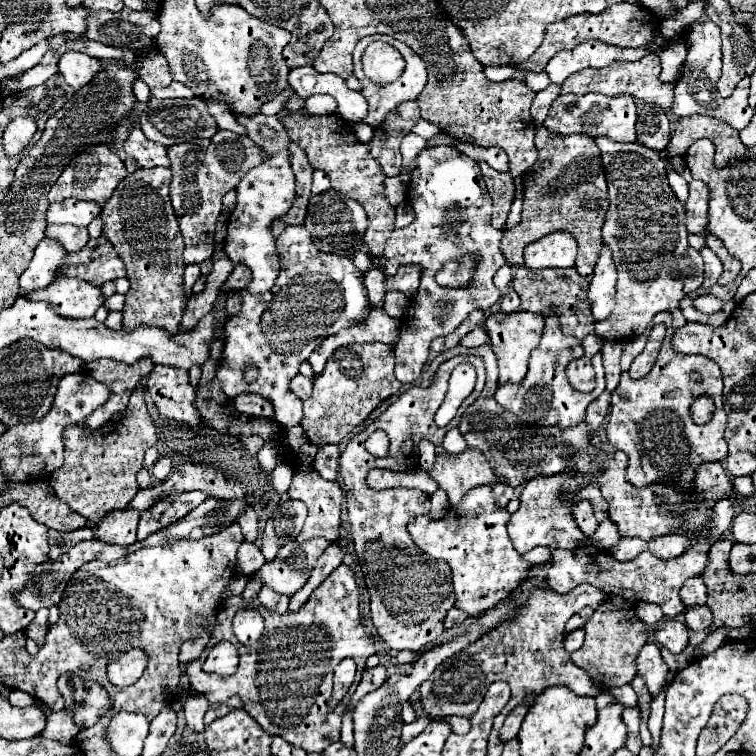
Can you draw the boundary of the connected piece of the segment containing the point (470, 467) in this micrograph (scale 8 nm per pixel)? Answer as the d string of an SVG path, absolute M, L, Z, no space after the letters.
M466 448L458 456L438 456L430 476L440 482L440 488L448 494L452 506L460 504L460 500L464 500L472 488L488 482L498 482L488 460L476 448Z

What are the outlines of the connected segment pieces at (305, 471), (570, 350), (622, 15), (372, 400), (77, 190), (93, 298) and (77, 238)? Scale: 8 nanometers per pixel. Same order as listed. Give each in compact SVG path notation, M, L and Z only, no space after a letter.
M292 452L292 456L286 458L286 462L292 466L292 472L294 472L288 496L296 498L296 500L302 500L308 506L308 518L304 522L302 532L298 534L298 540L310 540L310 538L316 538L316 536L324 536L324 538L336 542L338 536L340 536L340 504L342 504L340 484L338 482L328 482L316 470L312 470L310 466L300 464L300 460L296 460L294 452Z
M546 314L544 336L540 340L540 348L536 348L530 354L530 366L528 366L526 378L520 384L502 384L502 386L498 386L494 400L502 408L510 410L520 420L528 416L528 424L532 424L532 426L556 426L556 428L576 426L584 420L588 404L594 402L604 392L604 368L602 368L602 354L600 352L592 356L592 366L594 366L594 372L596 372L596 388L586 394L586 392L574 390L568 384L564 368L570 360L582 358L582 356L584 356L584 350L580 346L580 340L574 338L574 336L562 334L556 316Z
M620 2L620 4L612 4L610 8L606 8L600 14L576 14L576 16L568 16L560 22L554 22L546 28L546 36L544 42L540 44L540 48L524 62L520 64L520 68L528 68L532 72L540 72L546 68L548 60L558 54L560 50L572 50L574 46L586 42L586 40L600 40L604 44L612 44L612 46L620 46L620 48L640 48L648 42L652 42L658 34L660 34L660 22L650 16L652 12L648 12L646 8L640 8L640 4L630 4L630 2Z
M382 342L342 346L328 358L324 372L314 378L314 392L304 402L304 418L300 424L316 446L342 444L346 434L362 424L382 400L396 394L400 386L402 384L394 376L394 356L390 346Z
M104 144L90 146L84 150L84 154L76 162L68 164L68 168L60 174L58 182L50 188L48 200L62 202L66 198L76 198L76 200L92 200L92 202L104 206L124 176L126 176L124 162L114 152L110 152Z
M56 276L44 290L34 294L34 300L48 302L64 318L92 318L96 308L104 304L100 288L68 276Z
M48 226L46 228L46 238L60 240L60 246L66 252L76 252L90 240L88 230L78 228L78 226Z

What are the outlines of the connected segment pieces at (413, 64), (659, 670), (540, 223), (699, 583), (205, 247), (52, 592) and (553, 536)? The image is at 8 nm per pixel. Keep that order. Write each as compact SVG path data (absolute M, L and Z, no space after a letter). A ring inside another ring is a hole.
M382 34L368 36L368 38L364 38L364 40L360 40L360 42L356 44L356 48L354 48L354 74L356 74L356 78L358 78L360 84L362 84L362 96L368 100L368 106L370 106L370 108L368 108L368 116L366 116L364 120L366 120L366 124L370 124L372 128L378 128L378 126L384 122L384 116L388 116L388 112L390 112L392 108L396 108L396 104L402 104L402 102L406 102L406 100L416 100L416 98L420 96L424 84L426 84L426 66L424 66L424 62L422 62L422 58L420 58L410 46L406 46L404 42L400 42L400 40L396 40L396 38L390 38L390 36L382 36ZM374 40L382 40L382 42L392 44L392 46L404 56L404 60L406 60L406 70L404 70L402 76L400 76L396 82L392 82L392 84L384 84L384 86L372 84L372 82L364 76L364 72L362 72L362 62L360 62L362 52L364 52L364 48L366 48L370 42L374 42Z
M646 642L636 658L636 666L638 666L638 674L646 680L650 694L658 694L658 690L666 682L666 672L668 672L668 666L660 656L658 644Z
M538 126L536 148L538 160L534 168L522 176L522 222L512 230L504 232L500 248L510 264L520 266L524 264L522 250L530 242L540 240L542 236L552 234L556 230L570 232L578 242L576 270L582 278L592 280L592 272L602 248L602 222L608 210L608 190L604 166L600 160L600 148L596 146L594 138L586 134L556 136L554 132L548 132L548 128L542 126Z
M700 576L690 578L688 582L684 582L684 586L680 588L680 598L686 606L696 606L696 604L706 604L706 588L704 588L704 580L700 580Z
M218 130L212 138L196 138L170 146L168 158L172 162L170 198L186 244L184 262L200 264L214 254L214 224L220 216L224 194L234 190L238 180L264 160L264 152L260 152L260 148L248 136L230 130Z
M92 538L92 540L84 540L84 542L80 542L80 544L74 544L74 546L72 546L72 548L70 548L60 560L48 560L48 562L44 562L44 564L40 564L36 576L32 576L32 580L28 582L28 590L24 590L24 592L18 594L18 604L24 606L24 608L30 608L30 610L34 610L34 612L40 610L40 608L56 606L56 604L60 602L60 598L62 598L64 586L68 584L70 576L72 576L72 574L74 574L84 562L90 562L90 560L114 562L114 560L118 560L120 556L124 556L124 554L136 550L136 548L142 548L142 546L146 546L146 540L144 540L144 542L136 542L136 544L132 544L130 548L120 548L120 546L104 544L104 542L96 540L96 538Z
M572 472L554 474L548 478L532 478L524 486L520 494L520 508L512 514L508 522L508 534L512 538L514 548L524 554L536 546L548 546L548 548L580 548L586 544L586 536L580 532L572 518L572 506L564 506L566 496L574 494L576 490L584 488L588 482Z

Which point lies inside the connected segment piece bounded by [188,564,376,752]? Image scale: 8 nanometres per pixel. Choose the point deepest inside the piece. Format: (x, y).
(285, 681)

